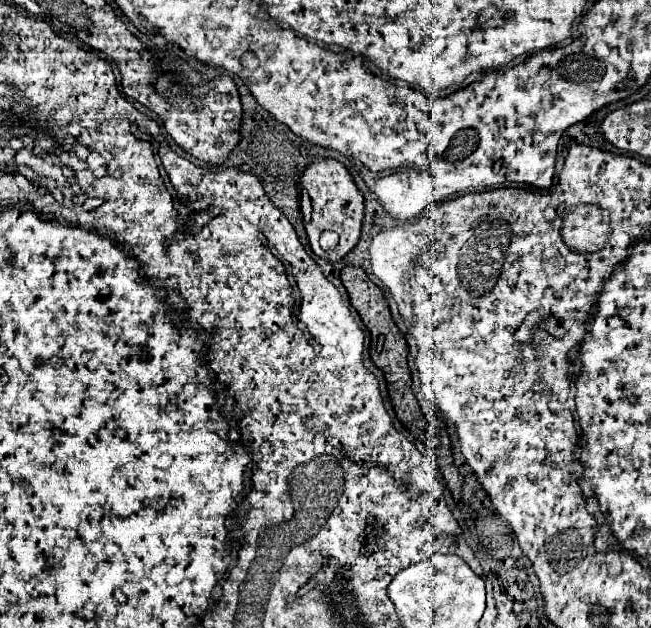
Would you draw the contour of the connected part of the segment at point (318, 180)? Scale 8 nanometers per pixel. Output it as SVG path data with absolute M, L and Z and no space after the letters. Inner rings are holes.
M315 159L311 165L307 165L303 169L299 187L307 189L311 203L313 203L313 213L311 213L311 221L305 223L305 231L309 237L309 245L313 249L315 255L327 259L327 261L339 261L343 259L359 241L359 231L361 231L361 219L363 219L363 195L359 193L353 177L349 175L349 171L345 169L343 163L339 163L337 159ZM323 231L335 231L339 235L339 245L331 251L323 251L319 245L319 237Z

